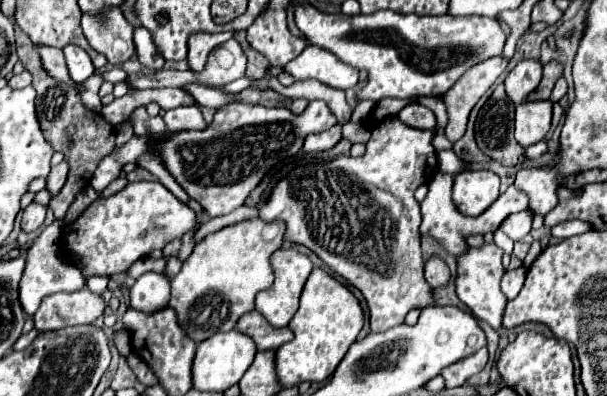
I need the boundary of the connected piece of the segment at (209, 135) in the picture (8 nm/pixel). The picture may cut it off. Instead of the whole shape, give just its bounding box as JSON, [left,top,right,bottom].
[92,101,336,217]

